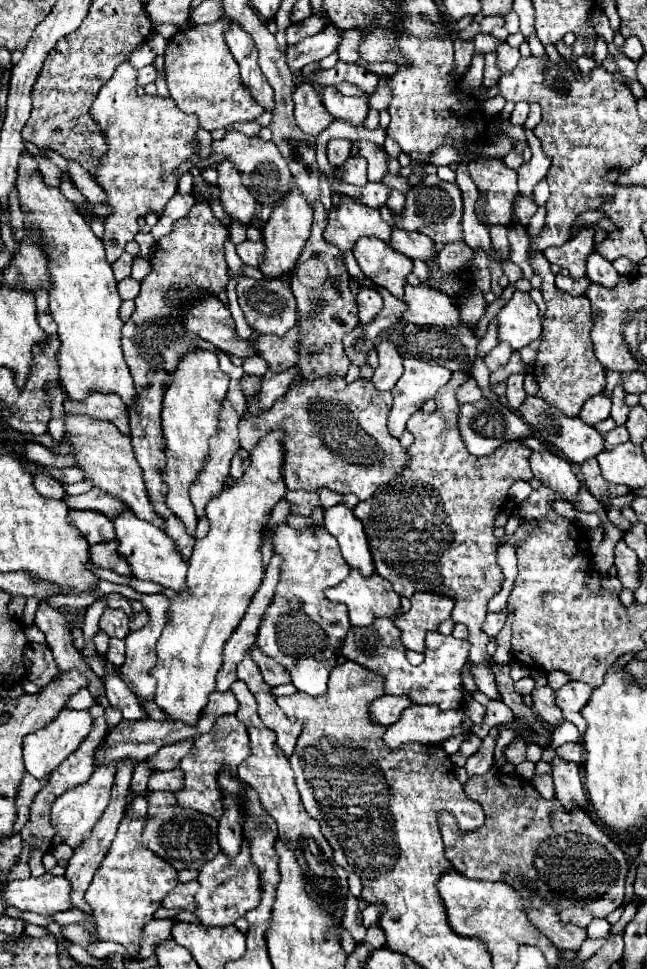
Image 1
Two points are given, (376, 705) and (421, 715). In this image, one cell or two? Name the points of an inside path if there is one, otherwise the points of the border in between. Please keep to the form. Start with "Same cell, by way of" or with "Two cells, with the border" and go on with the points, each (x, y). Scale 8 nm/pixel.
Two cells, with the border (386, 729), (389, 728), (389, 726), (395, 724), (397, 720), (399, 720), (405, 708), (408, 708), (412, 705)

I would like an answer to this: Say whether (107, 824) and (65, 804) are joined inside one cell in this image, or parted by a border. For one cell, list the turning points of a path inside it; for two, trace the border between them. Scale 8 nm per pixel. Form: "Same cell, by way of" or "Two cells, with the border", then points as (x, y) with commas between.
Two cells, with the border (74, 849), (77, 849), (79, 844), (82, 844), (84, 839), (90, 835), (91, 830), (98, 823), (105, 808), (109, 805), (116, 774), (116, 763)

